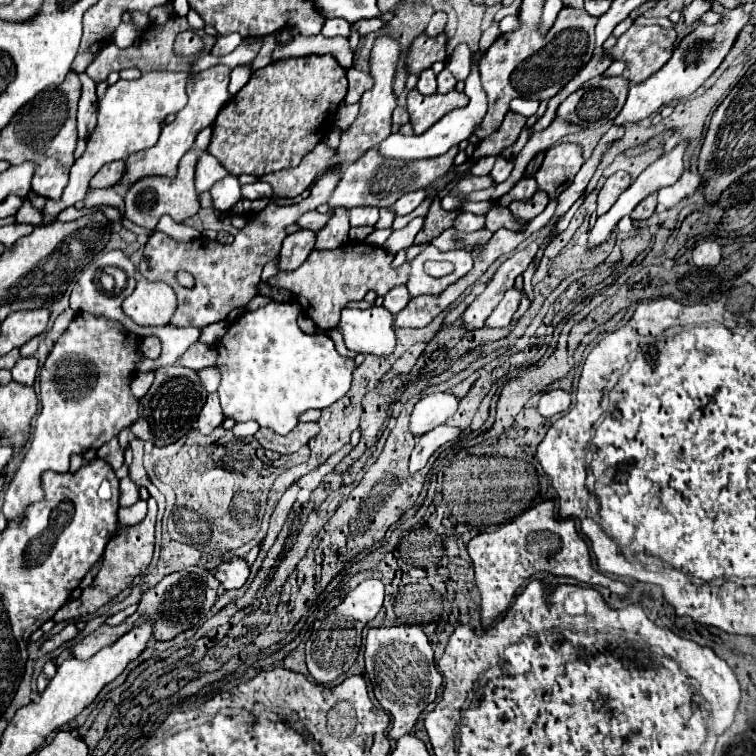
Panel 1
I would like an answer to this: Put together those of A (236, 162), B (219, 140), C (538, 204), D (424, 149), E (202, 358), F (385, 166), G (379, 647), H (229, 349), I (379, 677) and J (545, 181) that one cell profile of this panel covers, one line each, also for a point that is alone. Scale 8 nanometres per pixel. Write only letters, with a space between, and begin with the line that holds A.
A B
C
D
E
F
G I
H
J

